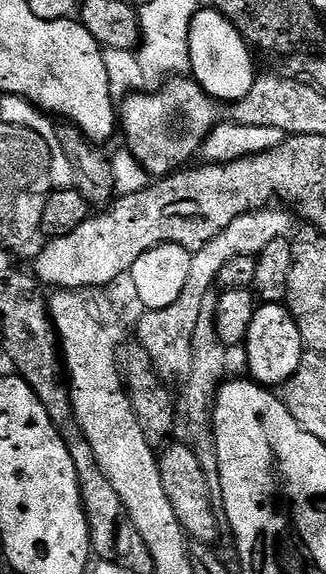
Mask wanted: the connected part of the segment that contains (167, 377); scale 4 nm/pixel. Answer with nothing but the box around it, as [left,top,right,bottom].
[137,207,293,383]

